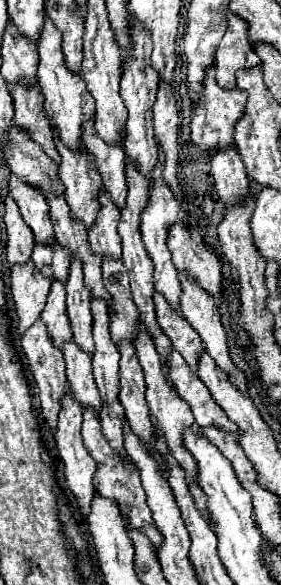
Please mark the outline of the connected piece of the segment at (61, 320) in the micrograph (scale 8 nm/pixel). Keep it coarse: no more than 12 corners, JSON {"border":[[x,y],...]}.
{"border":[[52,284],[40,314],[54,346],[72,340],[66,290]]}

